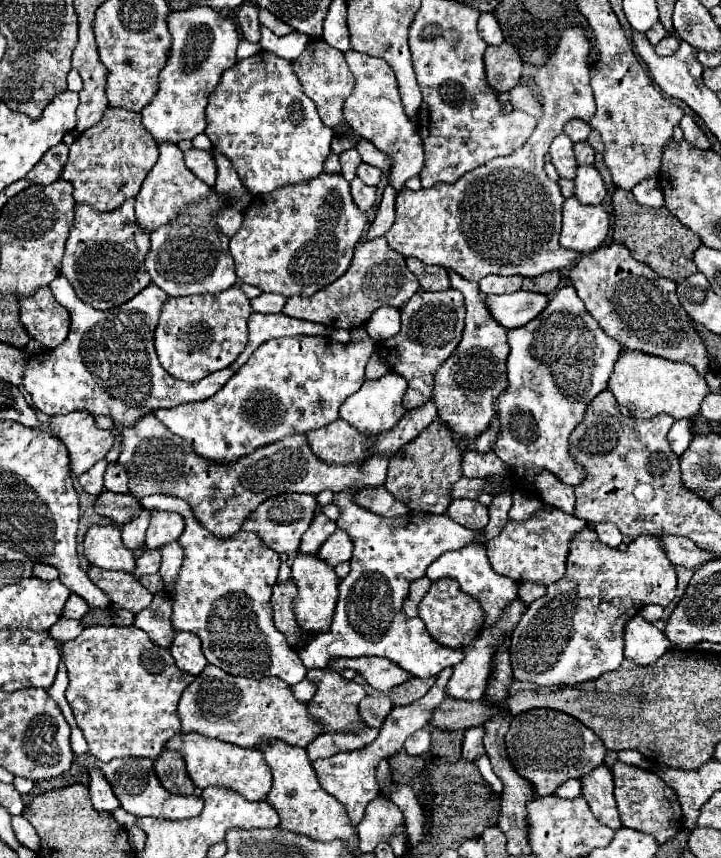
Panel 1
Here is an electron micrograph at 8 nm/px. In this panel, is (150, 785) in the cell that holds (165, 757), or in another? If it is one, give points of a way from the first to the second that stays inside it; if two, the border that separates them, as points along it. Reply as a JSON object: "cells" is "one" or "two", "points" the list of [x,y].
{"cells":"two","points":[[154,760],[157,777],[169,793],[182,796],[197,793]]}

